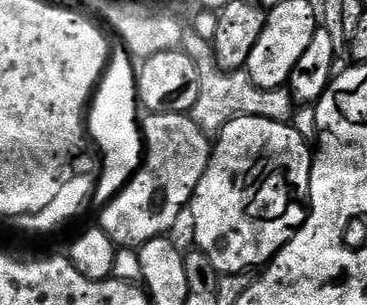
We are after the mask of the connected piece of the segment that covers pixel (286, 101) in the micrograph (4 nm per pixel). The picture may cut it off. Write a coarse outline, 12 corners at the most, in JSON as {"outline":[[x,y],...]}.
{"outline":[[192,29],[184,50],[200,69],[188,114],[207,135],[236,117],[284,123],[296,100],[265,91],[244,69],[225,71],[213,42]]}

